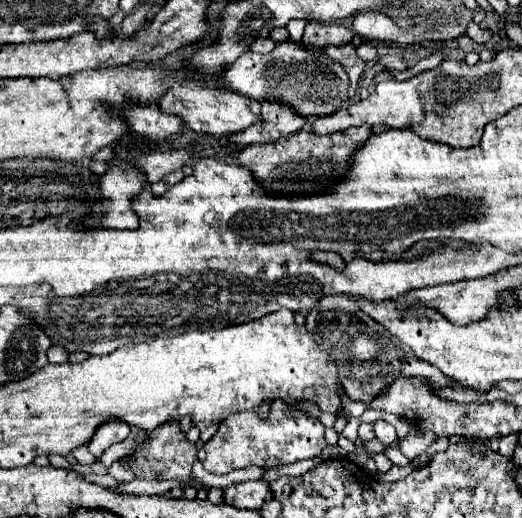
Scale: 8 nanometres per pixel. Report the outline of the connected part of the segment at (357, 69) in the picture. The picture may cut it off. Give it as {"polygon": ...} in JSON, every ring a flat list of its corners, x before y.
{"polygon":[[344,44,344,46,324,46,324,48,320,48,320,52,326,54,330,60,338,62,348,72,348,78,350,78,350,96,352,96,356,92,356,88,358,88,358,82,362,78,364,66,366,66,366,62,358,58,356,48,352,44]]}

